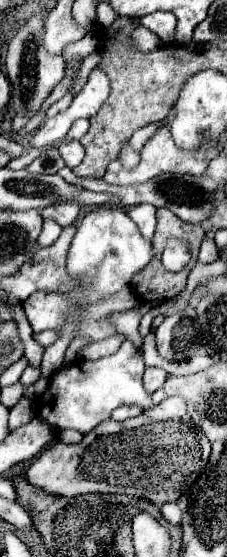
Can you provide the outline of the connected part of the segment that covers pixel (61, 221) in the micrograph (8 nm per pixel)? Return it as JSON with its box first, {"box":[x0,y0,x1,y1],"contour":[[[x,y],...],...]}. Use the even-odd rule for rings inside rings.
{"box":[41,202,79,226],"contour":[[[67,202],[67,204],[55,204],[55,206],[47,206],[47,208],[43,208],[41,210],[41,216],[43,218],[49,218],[49,220],[55,220],[59,226],[71,226],[75,220],[77,220],[77,216],[79,216],[79,206],[77,204],[71,204],[71,202]]]}

